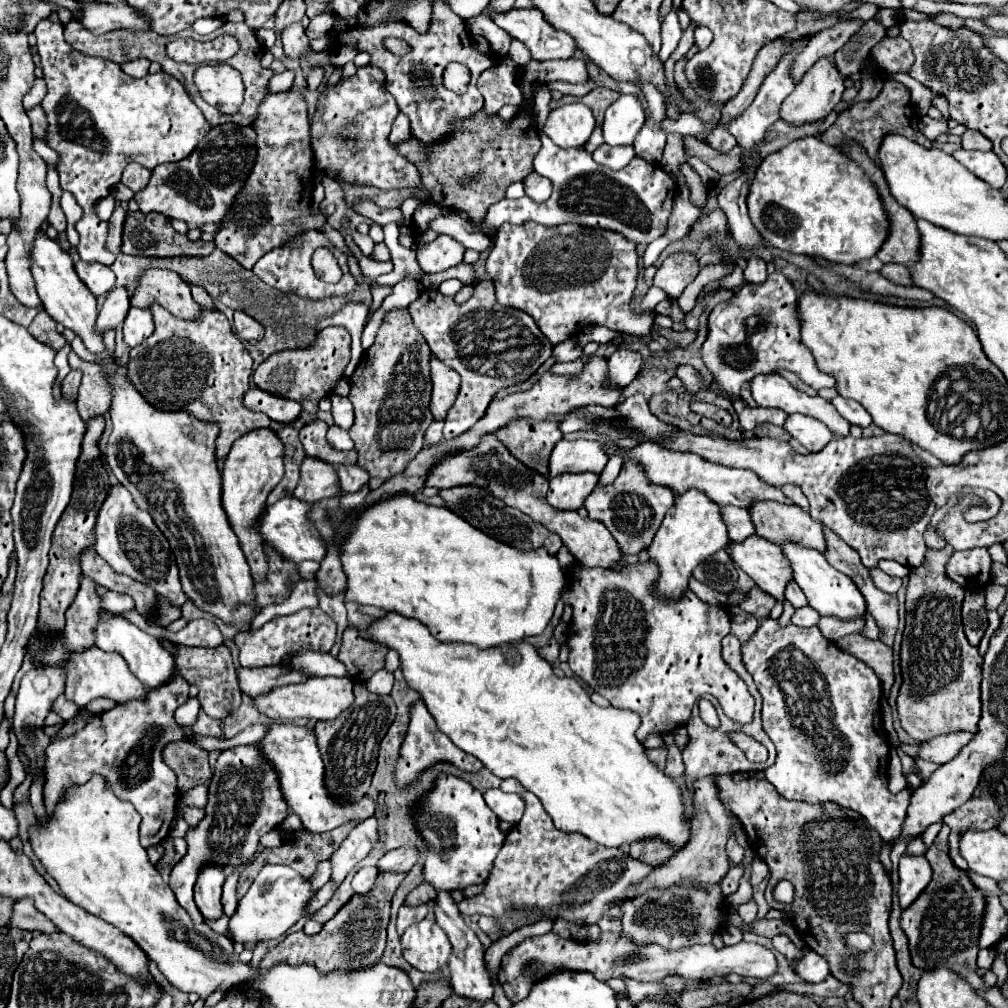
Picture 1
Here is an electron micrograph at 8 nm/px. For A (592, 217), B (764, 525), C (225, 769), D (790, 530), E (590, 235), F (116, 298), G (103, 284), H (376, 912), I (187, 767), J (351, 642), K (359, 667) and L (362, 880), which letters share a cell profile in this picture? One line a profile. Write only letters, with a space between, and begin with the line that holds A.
A
B D
C
E
F
G
H
I
J K
L

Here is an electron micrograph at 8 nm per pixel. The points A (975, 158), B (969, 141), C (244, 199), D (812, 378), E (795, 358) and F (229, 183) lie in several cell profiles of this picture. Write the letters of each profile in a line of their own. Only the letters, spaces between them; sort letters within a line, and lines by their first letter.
A
B
C
D E
F

